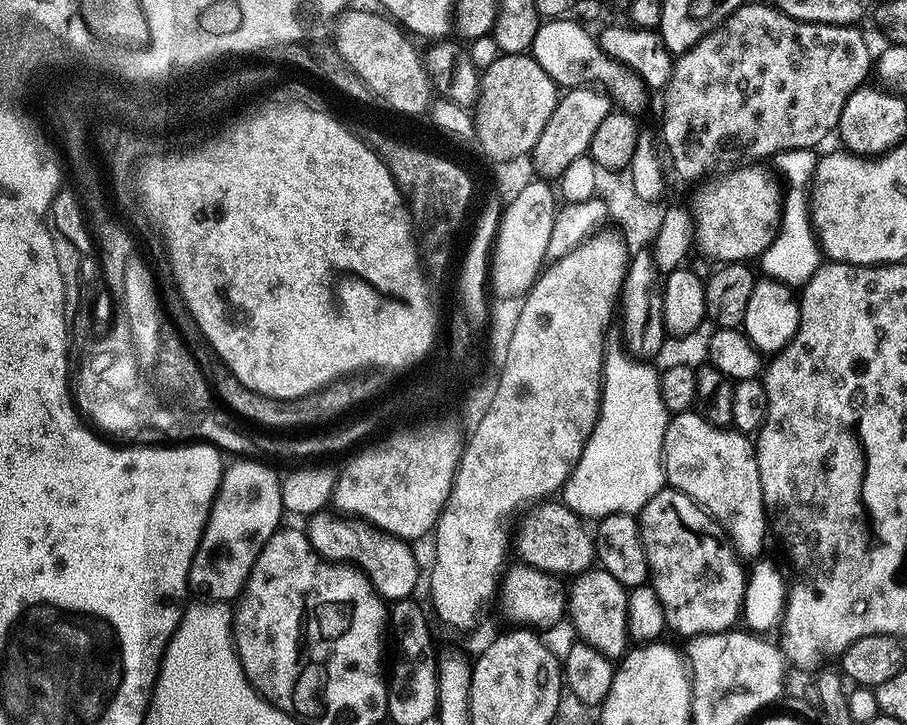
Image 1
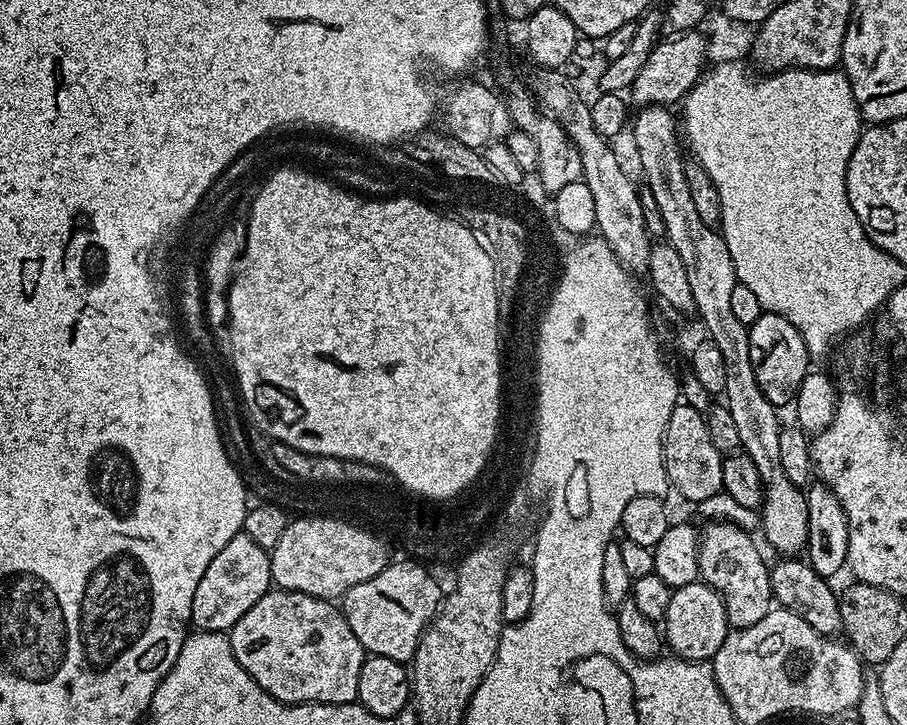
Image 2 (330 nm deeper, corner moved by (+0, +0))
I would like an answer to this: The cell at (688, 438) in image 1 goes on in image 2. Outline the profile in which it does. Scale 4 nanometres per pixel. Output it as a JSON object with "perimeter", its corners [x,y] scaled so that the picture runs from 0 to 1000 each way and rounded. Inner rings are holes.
{"perimeter":[[[746,556],[745,564],[736,571],[734,599],[730,604],[730,644],[736,655],[740,677],[746,679],[754,690],[772,695],[797,680],[796,643],[798,629],[787,617],[777,570],[765,566],[764,560]]]}

